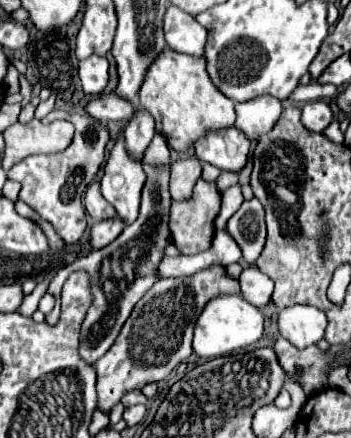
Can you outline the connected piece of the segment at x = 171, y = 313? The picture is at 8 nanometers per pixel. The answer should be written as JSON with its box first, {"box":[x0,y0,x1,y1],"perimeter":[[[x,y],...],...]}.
{"box":[96,267,240,415],"perimeter":[[[222,267],[198,271],[192,277],[158,279],[154,287],[136,303],[114,345],[96,363],[98,409],[110,415],[112,407],[134,389],[166,379],[184,359],[192,355],[192,329],[208,299],[222,293],[240,293],[236,279],[228,277]]]}

